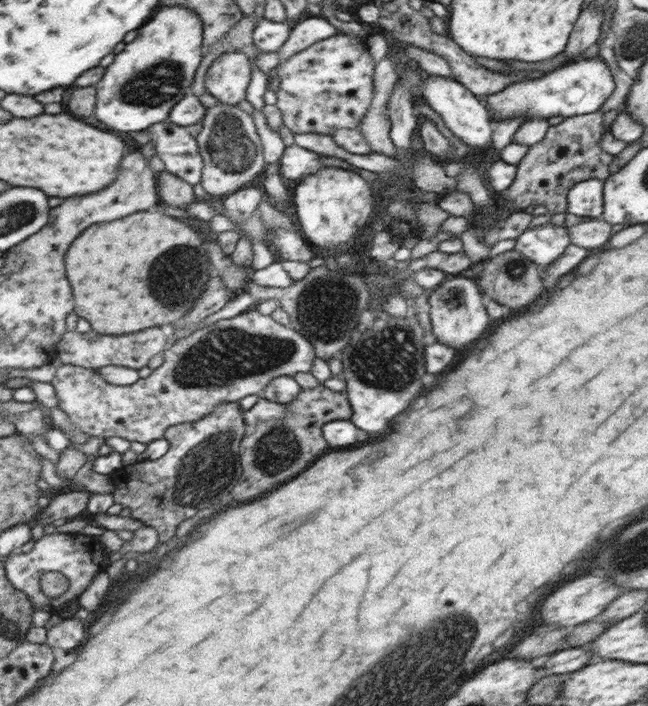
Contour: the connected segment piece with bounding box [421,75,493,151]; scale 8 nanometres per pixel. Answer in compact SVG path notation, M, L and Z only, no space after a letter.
M424 76L421 81L421 95L424 102L434 110L443 121L447 130L459 138L471 151L486 148L491 143L493 126L489 122L490 113L480 98L471 94L462 83L439 76Z

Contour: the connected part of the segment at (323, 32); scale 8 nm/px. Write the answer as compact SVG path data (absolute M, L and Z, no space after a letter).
M305 15L302 19L289 30L286 41L276 51L277 65L270 70L267 78L276 76L277 66L285 62L287 58L301 52L301 50L311 46L318 40L323 40L331 35L337 34L336 29L328 23L322 16L311 17Z

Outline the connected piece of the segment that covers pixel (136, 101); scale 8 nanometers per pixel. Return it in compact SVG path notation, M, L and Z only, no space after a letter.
M163 7L155 18L137 29L135 40L125 44L123 52L115 56L113 64L107 67L105 80L97 84L99 100L97 100L97 120L107 124L113 130L119 132L137 132L145 130L155 122L161 122L167 118L167 112L175 104L182 100L185 92L189 90L189 84L195 76L195 70L202 57L202 48L205 40L202 36L202 21L198 16L182 7Z

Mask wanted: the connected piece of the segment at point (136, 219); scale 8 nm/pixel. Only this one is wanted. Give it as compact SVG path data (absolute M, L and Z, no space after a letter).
M150 209L87 228L67 252L67 274L75 286L75 312L81 318L87 318L97 333L121 335L183 318L195 306L205 282L211 274L216 274L216 270L211 265L207 238L203 238L191 222L179 222L179 217L169 217L160 210Z

